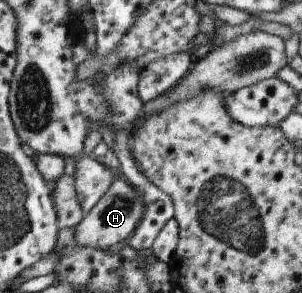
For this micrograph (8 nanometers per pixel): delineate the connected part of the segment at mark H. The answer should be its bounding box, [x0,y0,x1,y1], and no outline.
[75,177,145,249]

